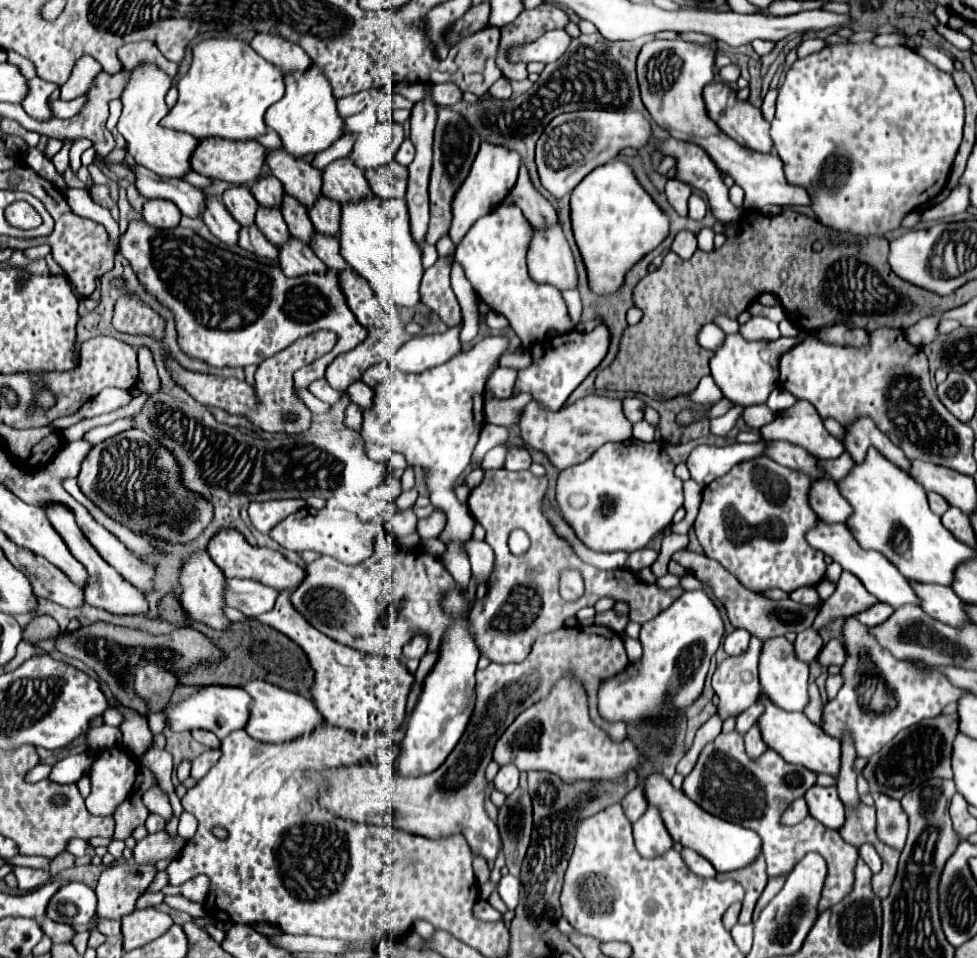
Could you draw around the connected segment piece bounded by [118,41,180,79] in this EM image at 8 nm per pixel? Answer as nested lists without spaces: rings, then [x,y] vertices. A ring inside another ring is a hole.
[[[136,41],[136,43],[128,43],[124,47],[118,49],[118,57],[124,65],[124,69],[134,69],[140,67],[140,63],[152,63],[158,69],[162,69],[166,75],[170,75],[170,79],[176,79],[180,65],[168,61],[166,57],[162,57],[162,53],[158,51],[158,47],[150,41]]]

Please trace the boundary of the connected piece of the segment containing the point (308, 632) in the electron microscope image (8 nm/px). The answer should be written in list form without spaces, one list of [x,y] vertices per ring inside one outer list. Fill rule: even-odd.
[[[288,589],[278,595],[276,605],[270,613],[258,615],[258,621],[288,635],[306,651],[310,665],[316,673],[312,697],[318,711],[330,725],[354,731],[358,735],[370,735],[378,731],[382,733],[382,729],[394,731],[404,723],[406,701],[416,681],[414,675],[406,669],[406,665],[386,657],[366,655],[318,633],[314,627],[310,627],[310,623],[306,623],[306,619],[302,619],[302,615],[298,615],[298,611],[294,611]]]

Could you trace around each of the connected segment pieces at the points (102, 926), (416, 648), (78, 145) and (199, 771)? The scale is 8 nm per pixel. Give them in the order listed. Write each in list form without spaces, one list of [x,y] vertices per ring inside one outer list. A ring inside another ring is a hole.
[[[100,919],[98,931],[106,937],[120,937],[120,921],[118,919]]]
[[[416,635],[408,645],[404,645],[402,661],[406,661],[406,659],[422,659],[424,653],[426,653],[426,637]]]
[[[78,139],[70,147],[70,169],[76,173],[80,169],[80,155],[90,147],[88,139]]]
[[[206,751],[206,753],[198,755],[198,757],[192,761],[190,777],[194,777],[194,779],[202,779],[202,777],[206,775],[206,771],[218,763],[220,755],[222,755],[220,751]]]

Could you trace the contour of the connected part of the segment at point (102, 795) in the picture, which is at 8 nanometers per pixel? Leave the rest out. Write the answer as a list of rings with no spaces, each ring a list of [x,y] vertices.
[[[126,751],[101,752],[88,773],[92,793],[86,797],[86,809],[92,815],[112,815],[114,809],[134,791],[136,773],[138,765]]]

